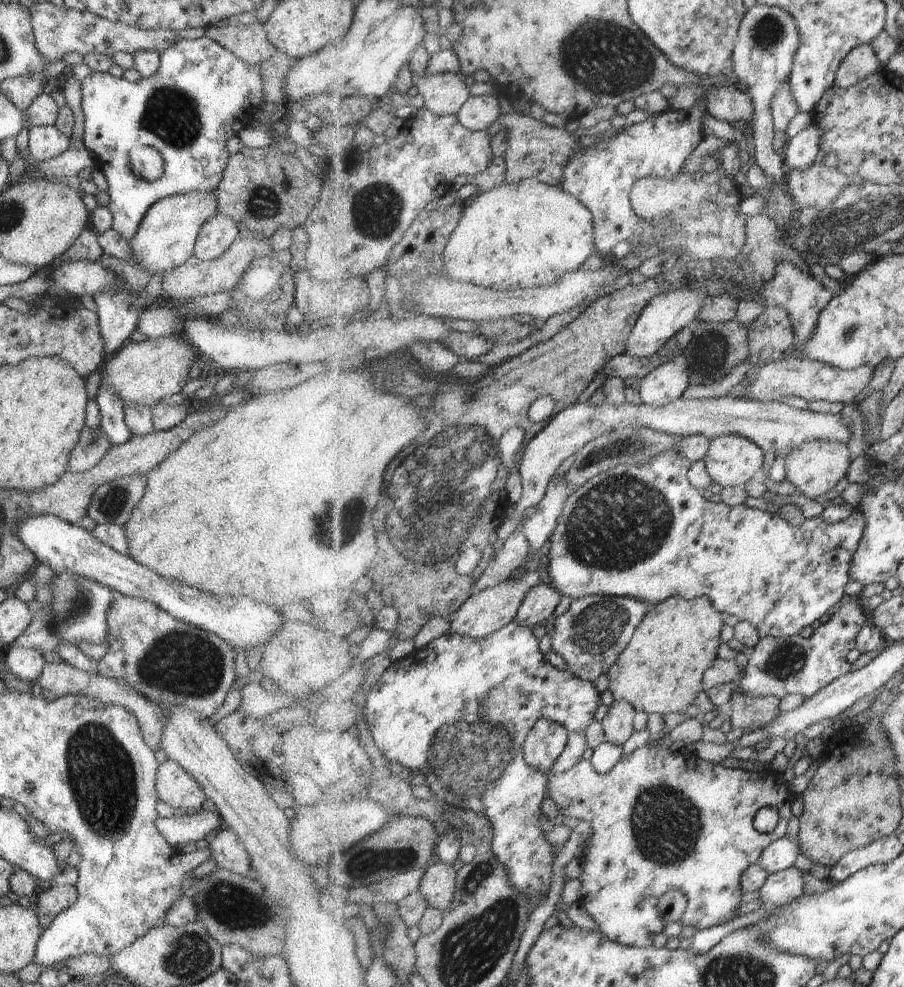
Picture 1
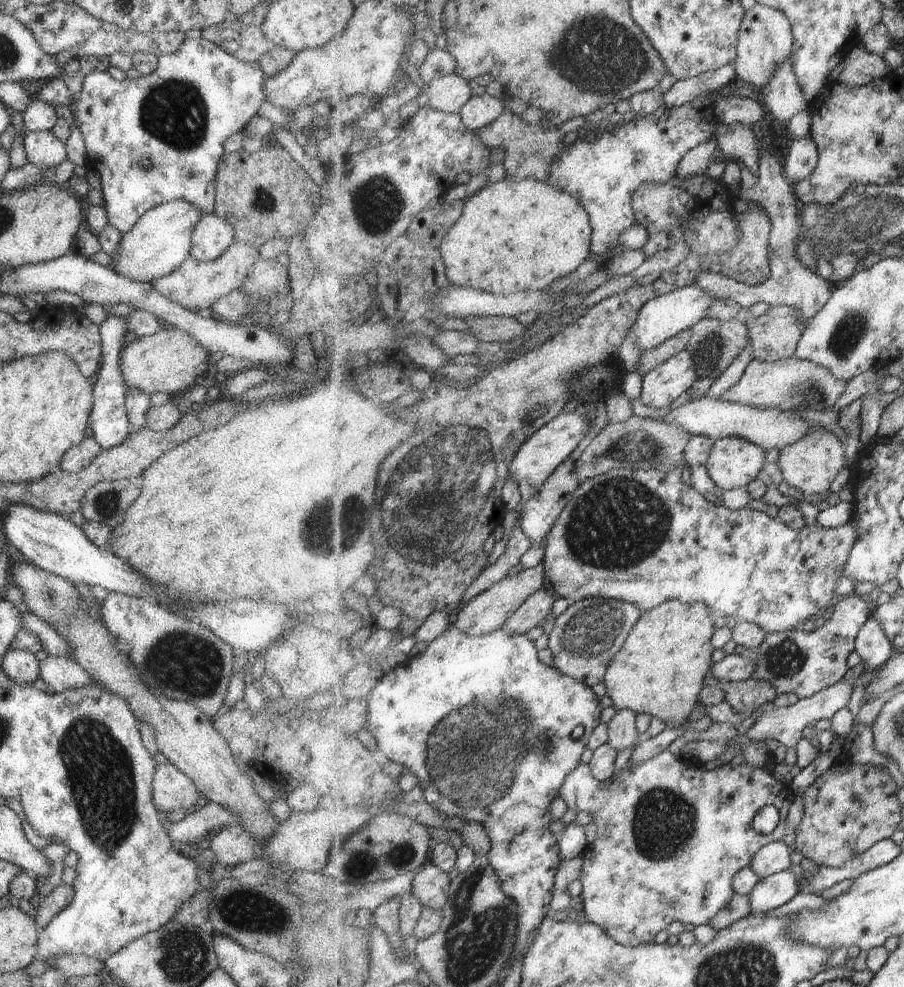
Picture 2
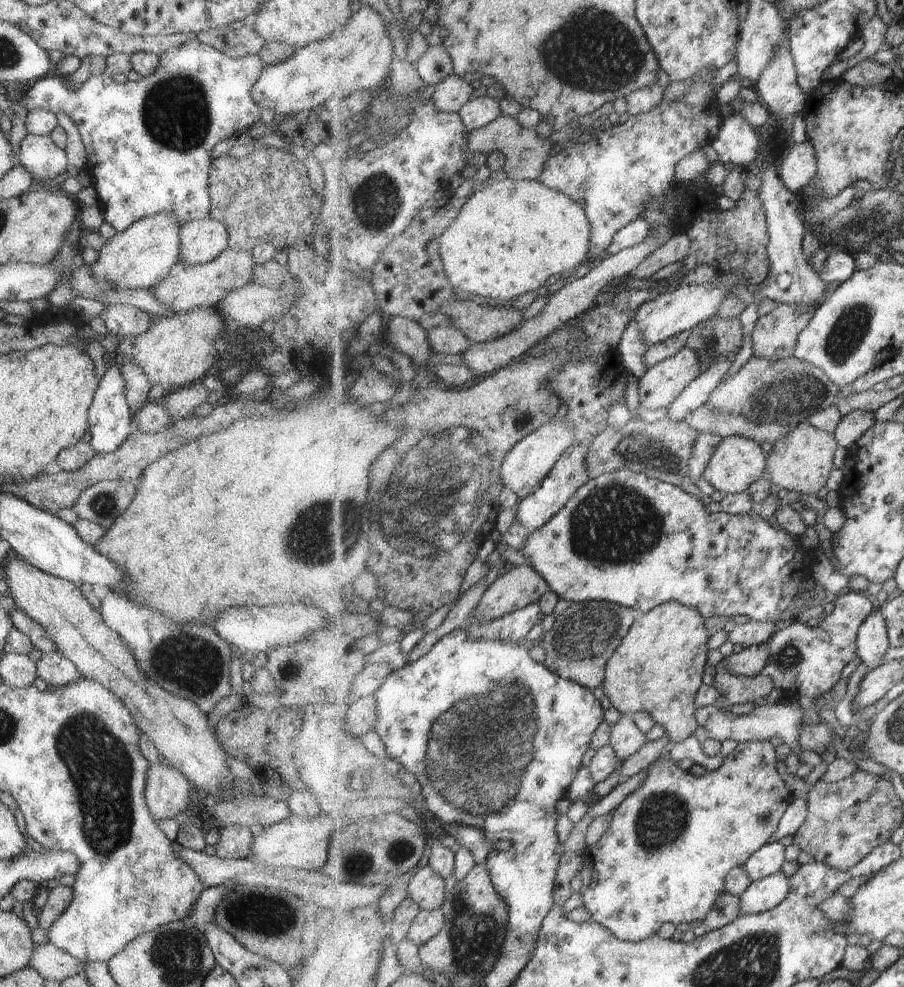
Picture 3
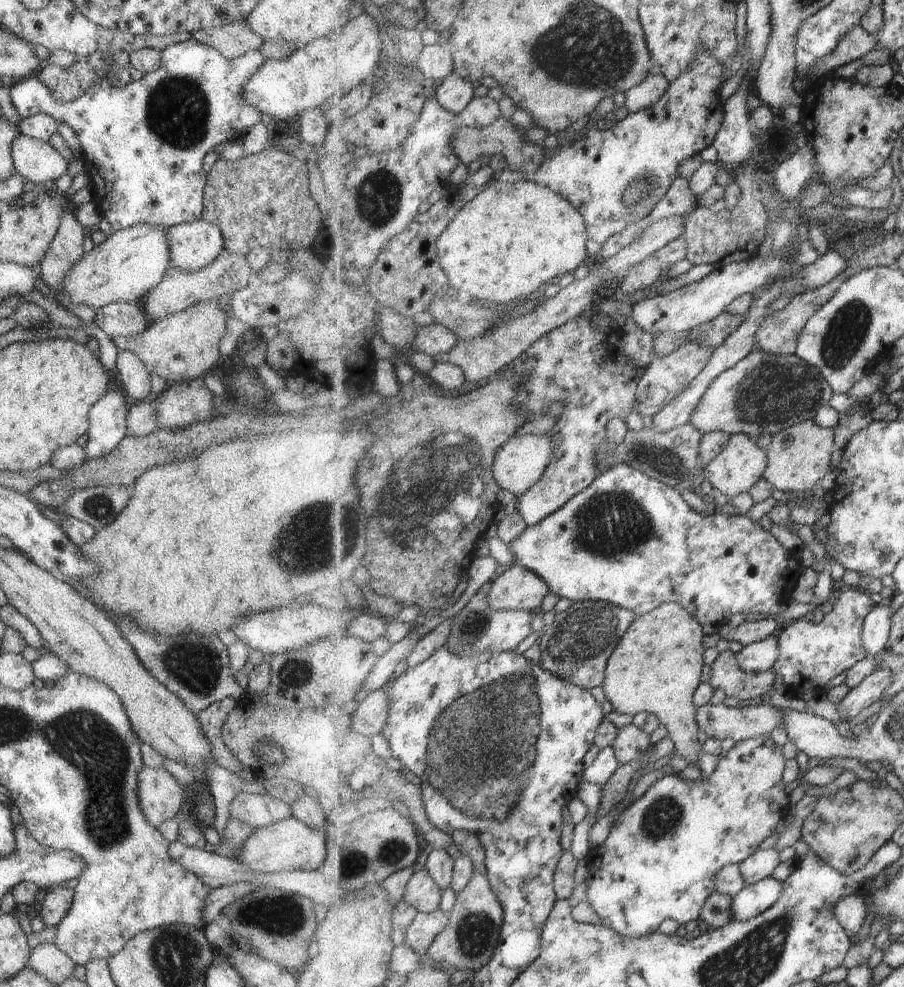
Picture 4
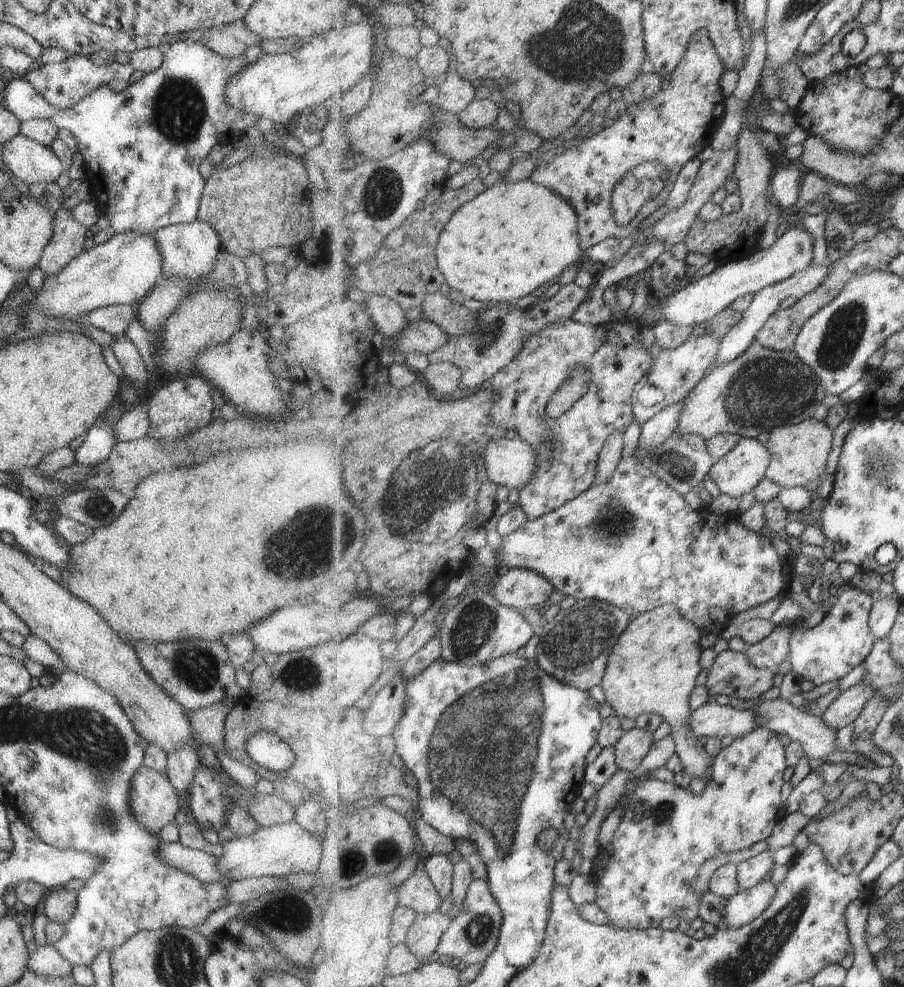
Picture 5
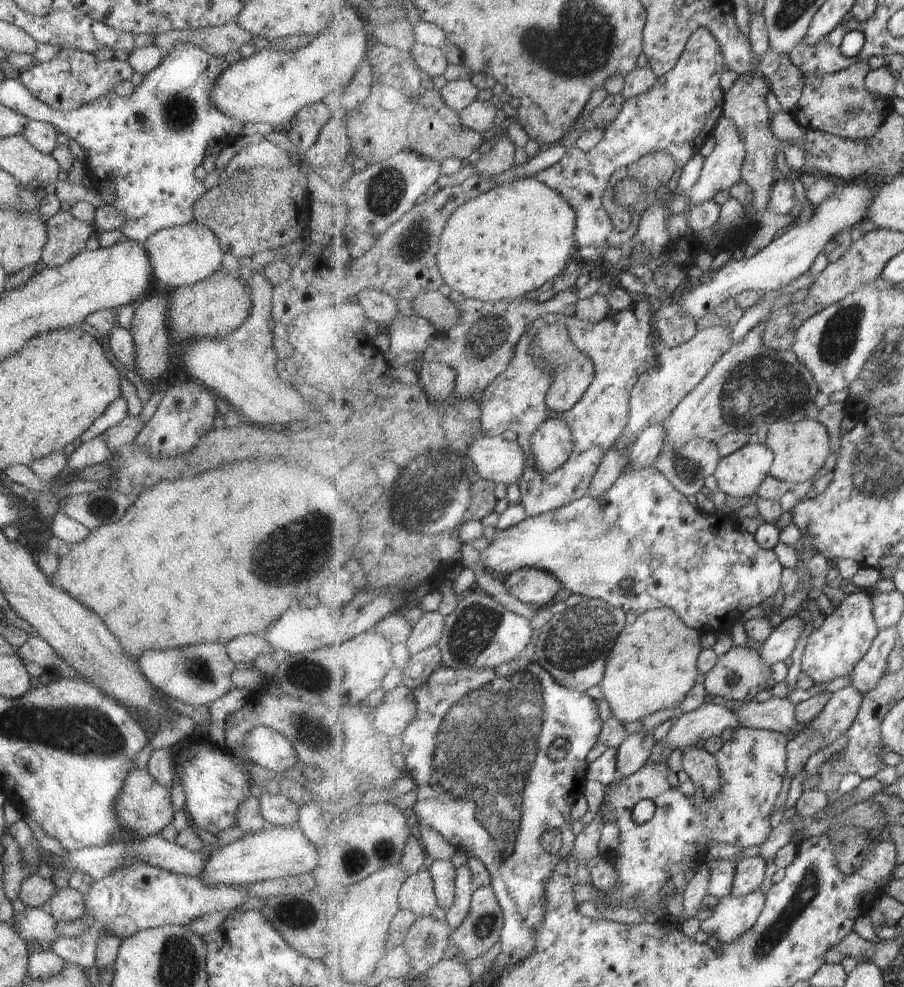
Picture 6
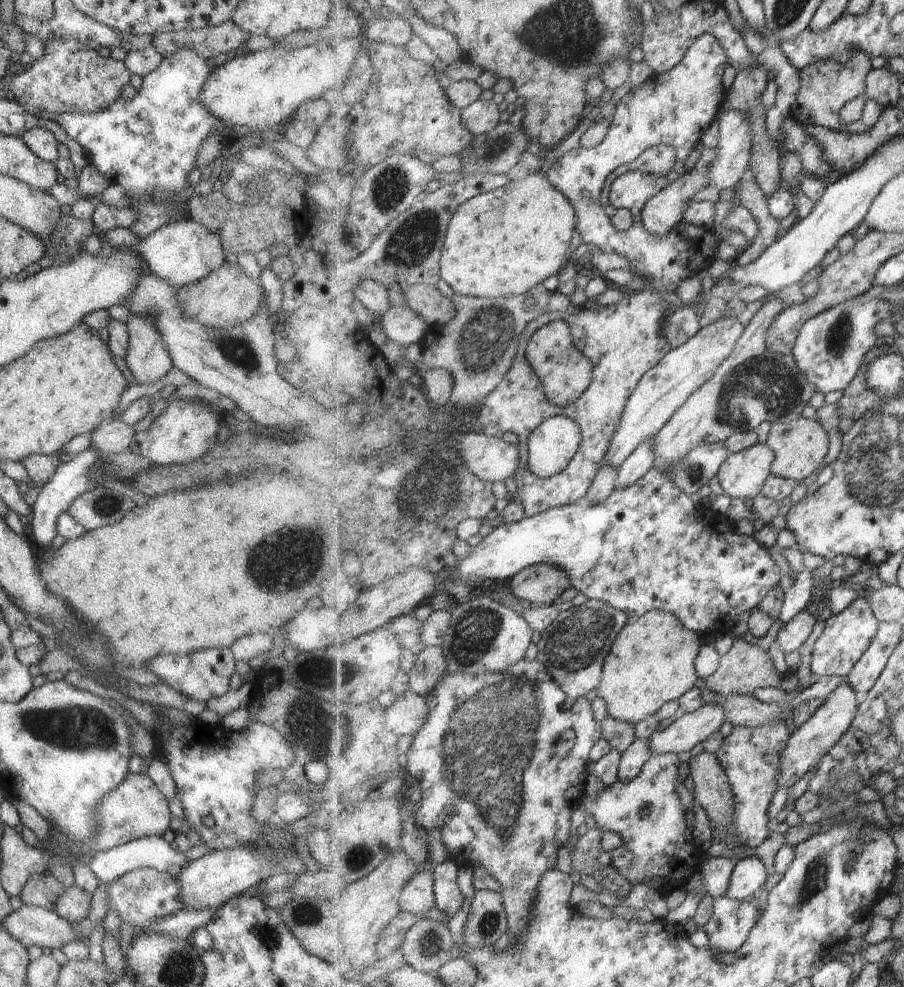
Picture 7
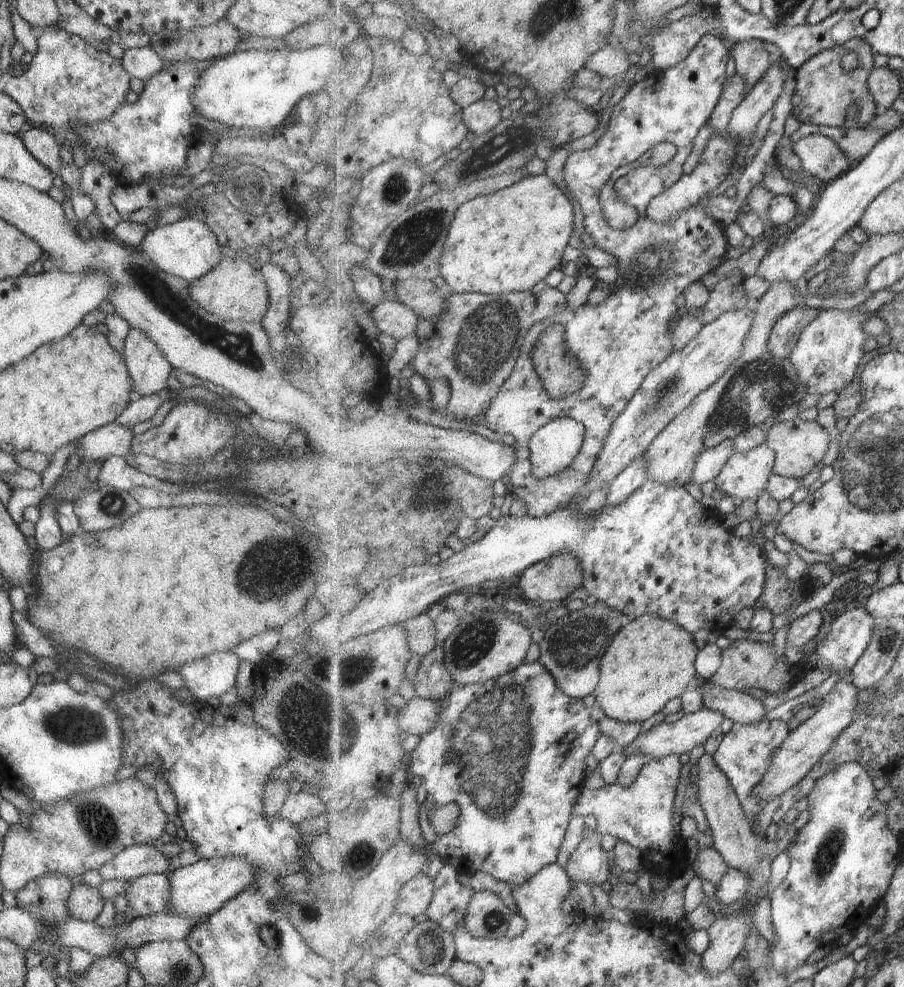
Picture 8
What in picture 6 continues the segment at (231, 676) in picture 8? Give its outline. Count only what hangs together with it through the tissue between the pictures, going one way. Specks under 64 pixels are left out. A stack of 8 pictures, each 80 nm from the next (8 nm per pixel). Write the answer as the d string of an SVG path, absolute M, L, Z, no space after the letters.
M197 643L176 649L145 651L137 658L140 671L150 684L184 705L201 706L225 694L231 686L231 672L238 666L227 656L224 645Z

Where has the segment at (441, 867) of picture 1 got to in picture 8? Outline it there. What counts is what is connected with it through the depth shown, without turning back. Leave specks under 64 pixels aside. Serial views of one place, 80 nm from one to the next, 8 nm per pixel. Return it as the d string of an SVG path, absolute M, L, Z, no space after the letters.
M425 874L415 877L401 889L396 912L413 918L426 914L434 899L434 892L435 885L432 878L428 878Z

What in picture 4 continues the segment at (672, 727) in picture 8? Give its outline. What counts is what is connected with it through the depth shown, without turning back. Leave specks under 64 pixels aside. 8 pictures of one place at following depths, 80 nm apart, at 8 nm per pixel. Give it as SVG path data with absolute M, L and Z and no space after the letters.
M718 703L706 704L697 709L696 717L698 727L705 732L708 737L715 737L723 740L723 738L732 738L734 741L744 741L747 738L755 738L756 736L769 735L771 730L781 727L784 721L783 709L776 708L768 703L754 703L751 706L737 708L735 704Z

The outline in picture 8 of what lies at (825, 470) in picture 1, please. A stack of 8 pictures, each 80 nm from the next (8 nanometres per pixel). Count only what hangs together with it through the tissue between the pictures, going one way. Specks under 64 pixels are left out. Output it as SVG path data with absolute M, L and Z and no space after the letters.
M793 416L789 417L789 420L775 422L766 436L766 445L776 454L773 474L799 480L805 478L825 458L829 444L831 444L830 433L817 420L805 421Z

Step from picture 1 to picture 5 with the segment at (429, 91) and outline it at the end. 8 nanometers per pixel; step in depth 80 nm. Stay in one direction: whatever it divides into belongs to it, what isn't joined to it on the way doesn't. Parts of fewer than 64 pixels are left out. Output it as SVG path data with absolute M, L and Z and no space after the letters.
M451 70L445 82L439 87L436 101L444 108L444 112L459 115L475 100L475 88L471 81L459 76L456 70Z

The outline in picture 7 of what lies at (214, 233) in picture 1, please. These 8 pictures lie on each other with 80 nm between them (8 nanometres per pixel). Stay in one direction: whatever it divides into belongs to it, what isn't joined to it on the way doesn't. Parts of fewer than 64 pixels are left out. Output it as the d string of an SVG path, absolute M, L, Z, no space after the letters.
M183 218L164 224L137 241L133 246L143 264L163 280L169 281L175 288L191 284L208 272L219 268L224 263L223 250L218 236L206 226L191 218Z

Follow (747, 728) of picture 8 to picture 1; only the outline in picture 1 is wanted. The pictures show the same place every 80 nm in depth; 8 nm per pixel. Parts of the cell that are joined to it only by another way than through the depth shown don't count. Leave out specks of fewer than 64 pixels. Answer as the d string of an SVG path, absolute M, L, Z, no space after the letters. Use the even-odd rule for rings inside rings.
M643 746L640 749L633 751L625 758L620 760L620 763L608 774L601 776L591 764L591 761L583 759L576 767L573 767L565 774L557 775L552 780L550 786L551 799L557 804L559 812L565 816L574 816L578 819L584 819L592 824L594 830L593 844L590 846L587 854L582 860L583 872L579 878L582 886L580 888L579 905L583 907L592 920L599 926L599 930L608 939L619 941L621 944L632 947L648 947L653 944L653 936L661 934L665 923L659 918L658 902L661 897L670 890L679 889L688 900L687 908L682 916L682 924L685 926L693 926L695 930L711 928L717 925L722 925L728 920L737 918L736 910L739 908L741 897L745 894L742 891L742 874L755 863L759 862L763 851L774 843L776 840L787 836L787 828L789 822L793 818L794 812L792 809L794 800L798 797L792 793L787 781L781 782L777 780L777 776L769 776L769 774L751 774L741 768L726 768L721 765L713 764L712 762L703 760L697 754L693 754L689 749L684 748L677 752L669 752L668 749L658 749L654 753ZM766 806L779 809L781 814L781 822L772 833L759 832L754 825L756 814Z

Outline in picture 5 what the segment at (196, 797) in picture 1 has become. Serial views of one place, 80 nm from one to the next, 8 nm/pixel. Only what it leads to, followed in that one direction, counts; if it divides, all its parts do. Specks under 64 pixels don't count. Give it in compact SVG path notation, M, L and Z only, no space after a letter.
M141 765L131 777L128 792L130 813L152 835L173 821L179 808L177 798L165 774Z

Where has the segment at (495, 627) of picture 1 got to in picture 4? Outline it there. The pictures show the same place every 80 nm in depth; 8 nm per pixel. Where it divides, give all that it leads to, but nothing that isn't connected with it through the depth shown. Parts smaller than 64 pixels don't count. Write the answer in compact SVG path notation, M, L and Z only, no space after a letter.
M515 564L491 581L488 601L491 609L538 612L551 591L535 571Z

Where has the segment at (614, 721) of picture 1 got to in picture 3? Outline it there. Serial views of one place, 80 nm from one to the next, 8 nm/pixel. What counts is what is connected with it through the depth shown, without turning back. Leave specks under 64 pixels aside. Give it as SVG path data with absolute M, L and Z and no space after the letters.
M623 716L612 726L610 745L621 762L634 757L647 743L647 736L631 716Z

